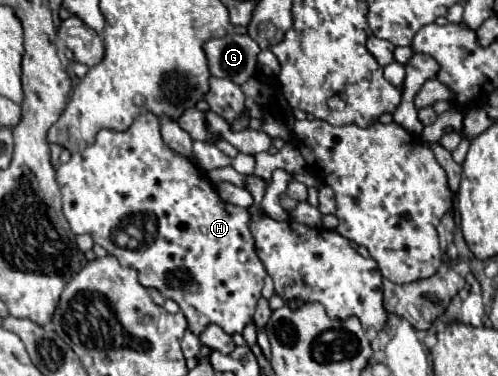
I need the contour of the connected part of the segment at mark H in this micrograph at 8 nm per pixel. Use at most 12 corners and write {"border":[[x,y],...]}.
{"border":[[157,115],[59,165],[63,215],[189,329],[267,275],[243,207]]}

